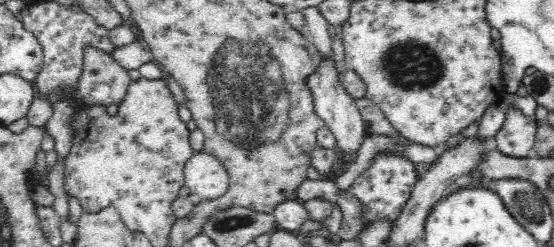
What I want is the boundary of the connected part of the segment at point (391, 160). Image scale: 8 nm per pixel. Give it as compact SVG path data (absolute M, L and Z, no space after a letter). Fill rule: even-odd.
M380 156L373 161L373 166L368 171L361 173L353 181L353 184L347 190L368 204L371 210L367 219L374 220L378 217L384 217L384 215L397 218L404 204L408 201L412 187L414 187L418 178L413 163L402 160L398 156Z

